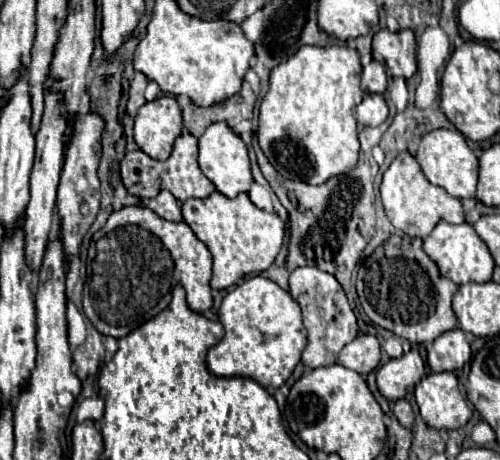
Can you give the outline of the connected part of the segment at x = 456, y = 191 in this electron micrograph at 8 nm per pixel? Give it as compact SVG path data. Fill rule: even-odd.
M435 129L423 135L415 159L421 165L421 171L429 179L429 183L443 187L449 195L457 199L475 197L479 161L474 152L469 149L465 137L457 129Z

